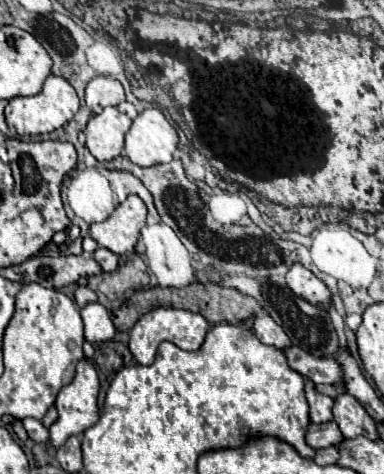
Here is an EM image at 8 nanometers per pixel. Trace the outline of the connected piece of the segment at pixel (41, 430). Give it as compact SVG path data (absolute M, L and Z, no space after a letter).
M26 418L22 420L23 426L27 431L30 439L36 443L45 442L49 438L49 431L40 420Z

